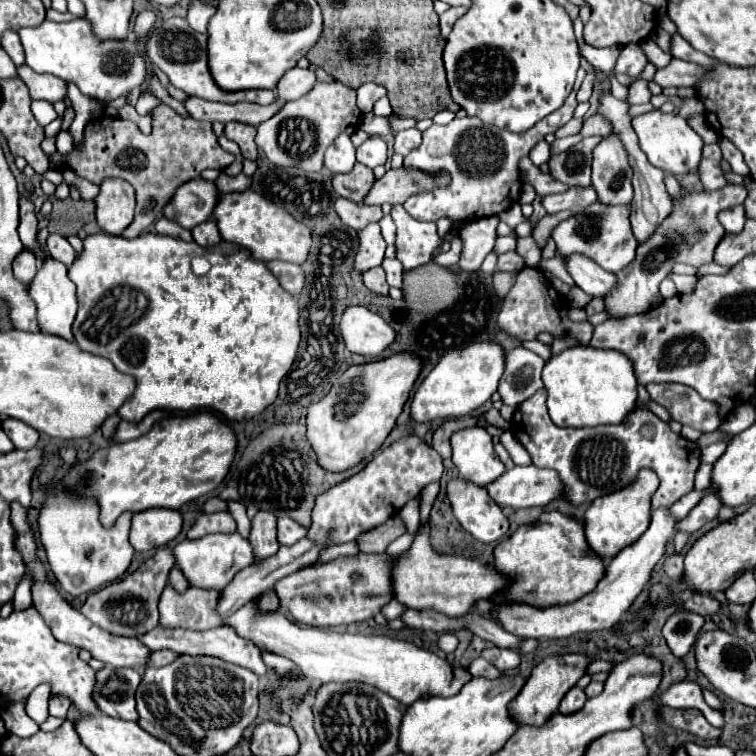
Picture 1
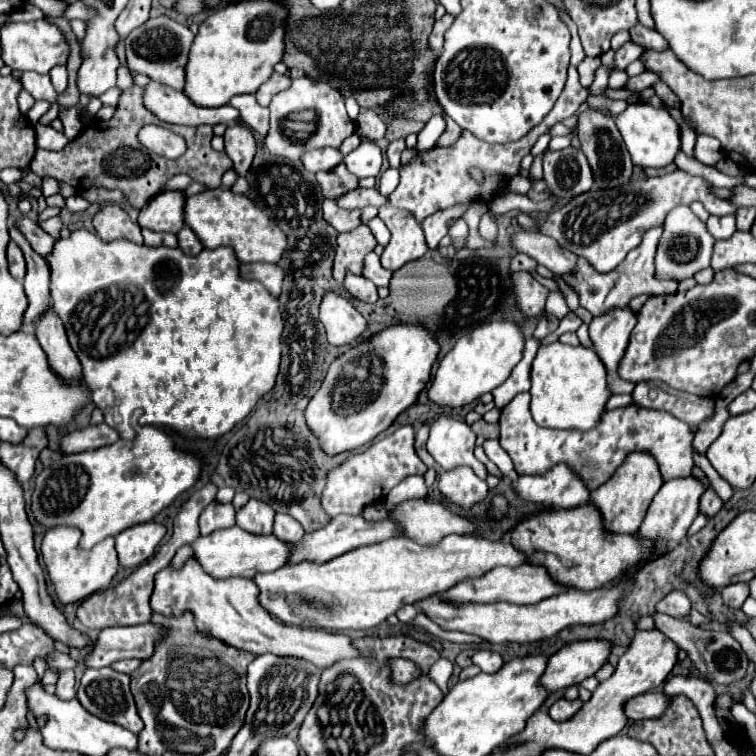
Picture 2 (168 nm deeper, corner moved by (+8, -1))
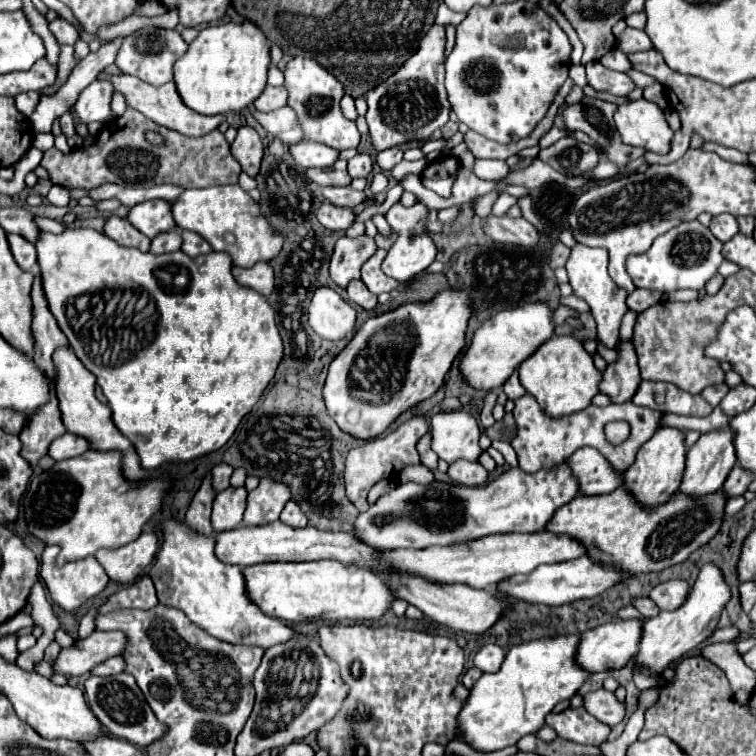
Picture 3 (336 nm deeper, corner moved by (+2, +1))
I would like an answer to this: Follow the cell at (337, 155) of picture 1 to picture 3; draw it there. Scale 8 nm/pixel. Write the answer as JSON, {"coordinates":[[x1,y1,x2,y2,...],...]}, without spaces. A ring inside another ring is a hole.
{"coordinates":[[302,141,302,143,292,145,290,153,304,169,330,167,340,157,338,149,332,149,332,147,322,145,322,143,312,143,312,141]]}

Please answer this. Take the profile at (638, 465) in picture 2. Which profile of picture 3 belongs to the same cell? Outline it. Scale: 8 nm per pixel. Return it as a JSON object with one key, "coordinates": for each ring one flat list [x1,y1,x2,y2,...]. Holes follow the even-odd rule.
{"coordinates":[[660,427,650,441,646,441,638,455,636,461,622,473,622,483,624,489,630,491,634,501,642,507,658,507,664,505,672,493,678,489,684,473,684,431,674,429,674,427]]}

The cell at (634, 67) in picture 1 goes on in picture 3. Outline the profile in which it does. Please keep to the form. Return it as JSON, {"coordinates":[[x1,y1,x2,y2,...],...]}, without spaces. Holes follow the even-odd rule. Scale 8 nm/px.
{"coordinates":[[628,27,618,37,618,49,624,51,626,55,632,55,632,53,638,53,638,51,652,49,652,41,650,41,650,37,644,31,638,31,638,29,630,29]]}

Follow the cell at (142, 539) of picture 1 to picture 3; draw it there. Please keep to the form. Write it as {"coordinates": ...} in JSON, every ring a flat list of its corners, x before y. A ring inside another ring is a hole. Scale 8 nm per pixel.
{"coordinates":[[140,533,138,539,118,549,100,549,96,559,106,569,108,577,118,583,132,583,156,557,158,537,154,533]]}

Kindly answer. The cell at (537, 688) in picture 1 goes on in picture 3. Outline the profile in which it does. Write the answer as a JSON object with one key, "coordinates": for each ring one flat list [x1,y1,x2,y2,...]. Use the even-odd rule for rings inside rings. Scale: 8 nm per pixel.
{"coordinates":[[614,621,614,623,606,623,600,625,596,629,584,631,580,633,580,643,576,649,576,663,586,669,588,673,602,673,606,671,614,671,614,669,622,669,626,665,626,661,636,655,638,651,638,643,642,637,642,623,640,621]]}

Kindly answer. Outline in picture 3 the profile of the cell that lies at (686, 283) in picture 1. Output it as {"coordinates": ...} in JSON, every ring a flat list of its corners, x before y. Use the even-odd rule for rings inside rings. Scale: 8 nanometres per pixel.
{"coordinates":[[574,245,572,253,568,257,566,263,566,271,570,277,570,285,574,289,574,295,578,295,580,299,584,299,590,305,590,311,598,323,598,339,606,345,606,347,614,347,618,343,618,329,620,329,620,321,624,317,624,313,628,311,626,305,626,297,628,291,618,287,608,274,609,258,608,252,602,248,584,247,584,245]]}

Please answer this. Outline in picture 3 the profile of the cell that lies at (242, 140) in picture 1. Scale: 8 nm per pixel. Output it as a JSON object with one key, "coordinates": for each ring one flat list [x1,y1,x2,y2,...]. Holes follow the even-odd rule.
{"coordinates":[[248,125,240,127,232,143,232,157,242,165,242,171,248,173,250,177,256,177,260,171,262,151,264,151,264,145,260,141,260,135]]}

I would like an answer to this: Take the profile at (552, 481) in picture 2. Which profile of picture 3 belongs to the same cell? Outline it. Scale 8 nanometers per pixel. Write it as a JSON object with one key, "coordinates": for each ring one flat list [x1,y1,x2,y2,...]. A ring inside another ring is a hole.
{"coordinates":[[594,447,578,449,566,459,566,465,578,479,582,495,602,495,622,487,622,473,616,473]]}

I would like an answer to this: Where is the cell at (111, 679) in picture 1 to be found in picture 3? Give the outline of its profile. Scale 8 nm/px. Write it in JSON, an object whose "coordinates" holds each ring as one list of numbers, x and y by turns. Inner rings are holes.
{"coordinates":[[118,673,110,677,96,677,90,675,84,683,86,687,86,701,94,715,102,721,102,725,116,737,124,737,138,747,146,747,150,741,158,739,164,733,164,725,154,717,152,709,148,707,136,679,128,673]]}

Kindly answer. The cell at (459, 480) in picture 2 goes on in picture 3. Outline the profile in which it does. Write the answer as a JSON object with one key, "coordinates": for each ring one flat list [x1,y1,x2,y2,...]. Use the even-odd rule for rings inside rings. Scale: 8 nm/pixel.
{"coordinates":[[456,461,448,467,448,477,456,485,466,485,466,487,480,487,486,485,488,481,488,471,480,463,470,463,470,461]]}

